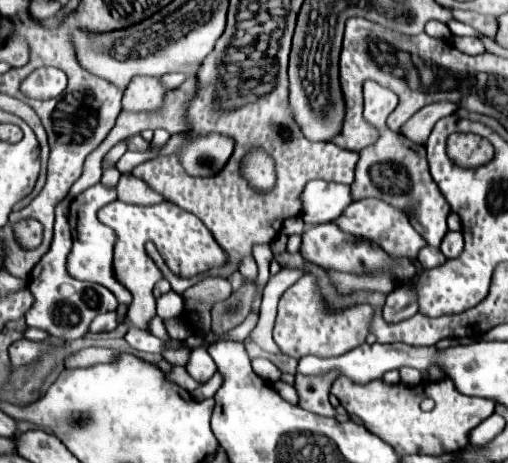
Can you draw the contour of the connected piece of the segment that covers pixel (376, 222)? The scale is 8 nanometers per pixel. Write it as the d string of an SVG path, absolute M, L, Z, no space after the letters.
M361 199L357 203L351 203L345 209L345 215L341 215L341 219L335 219L335 225L341 227L341 231L351 233L359 239L367 239L371 243L377 243L391 259L417 259L419 249L427 245L423 237L409 223L409 217L391 207L389 203L383 203L381 199Z

